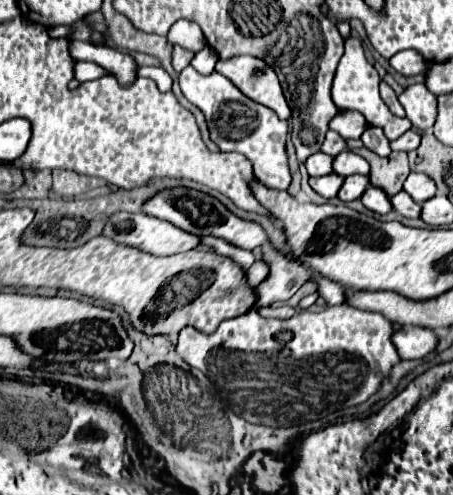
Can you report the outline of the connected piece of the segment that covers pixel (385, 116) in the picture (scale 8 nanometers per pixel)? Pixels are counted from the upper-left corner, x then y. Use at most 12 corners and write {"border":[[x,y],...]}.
{"border":[[357,38],[345,40],[331,98],[389,140],[411,128],[379,96],[379,74]]}

